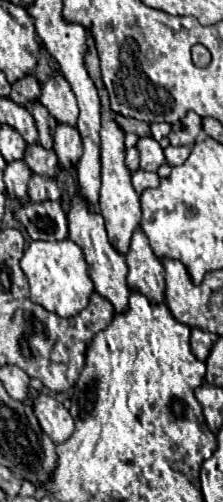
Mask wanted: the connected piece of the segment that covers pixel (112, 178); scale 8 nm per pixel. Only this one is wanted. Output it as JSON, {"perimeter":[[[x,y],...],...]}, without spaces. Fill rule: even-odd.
{"perimeter":[[[88,34],[88,52],[86,52],[86,68],[92,76],[92,80],[96,82],[96,88],[100,90],[100,98],[102,98],[102,190],[100,190],[100,214],[106,222],[106,232],[110,238],[110,244],[120,252],[126,254],[130,248],[130,238],[134,234],[134,230],[140,228],[140,218],[142,218],[142,208],[140,208],[140,196],[134,192],[132,182],[130,182],[130,172],[124,164],[124,132],[122,128],[114,122],[112,112],[108,108],[108,94],[106,88],[102,84],[100,78],[100,66],[98,66],[98,54],[94,48],[94,40]]]}

